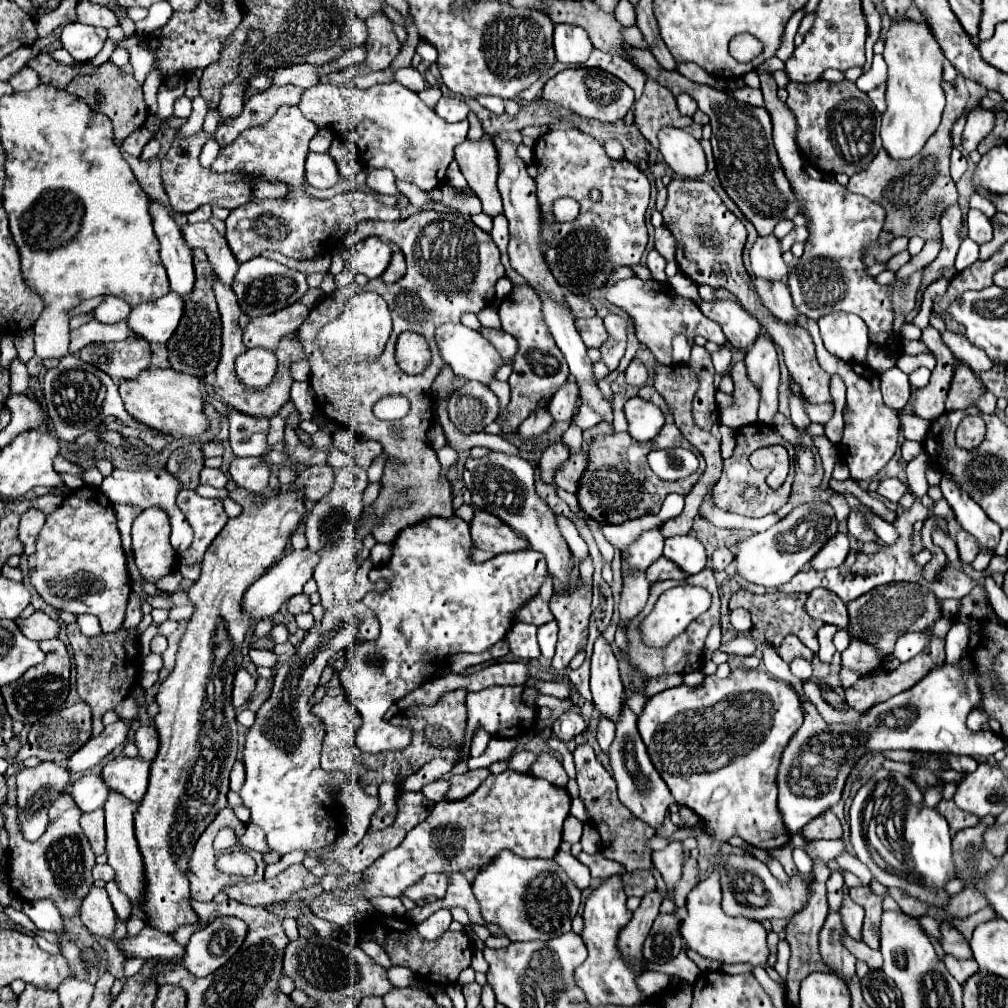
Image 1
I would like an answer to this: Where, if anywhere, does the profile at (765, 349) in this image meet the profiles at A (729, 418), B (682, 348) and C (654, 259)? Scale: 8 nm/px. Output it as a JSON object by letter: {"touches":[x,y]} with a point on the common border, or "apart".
{"A":{"touches":[756,386]},"B":"apart","C":"apart"}

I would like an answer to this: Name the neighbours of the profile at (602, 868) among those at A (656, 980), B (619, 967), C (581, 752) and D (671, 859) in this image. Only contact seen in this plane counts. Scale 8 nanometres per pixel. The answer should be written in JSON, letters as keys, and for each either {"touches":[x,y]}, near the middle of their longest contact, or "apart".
{"A":"apart","B":{"touches":[611,876]},"C":{"touches":[611,859]},"D":"apart"}

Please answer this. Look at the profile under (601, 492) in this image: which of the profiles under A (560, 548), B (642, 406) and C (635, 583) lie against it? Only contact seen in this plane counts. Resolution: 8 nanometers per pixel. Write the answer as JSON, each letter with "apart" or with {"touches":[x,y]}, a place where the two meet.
{"A":"apart","B":{"touches":[660,429]},"C":"apart"}

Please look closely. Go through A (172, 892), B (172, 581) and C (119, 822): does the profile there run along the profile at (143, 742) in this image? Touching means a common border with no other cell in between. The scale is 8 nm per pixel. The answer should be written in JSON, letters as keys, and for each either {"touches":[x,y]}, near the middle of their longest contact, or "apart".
{"A":{"touches":[159,742]},"B":"apart","C":"apart"}

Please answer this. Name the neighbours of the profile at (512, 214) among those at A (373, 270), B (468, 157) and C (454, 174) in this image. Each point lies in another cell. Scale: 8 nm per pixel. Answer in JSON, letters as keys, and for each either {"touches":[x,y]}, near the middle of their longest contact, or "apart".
{"A":"apart","B":{"touches":[498,172]},"C":"apart"}

